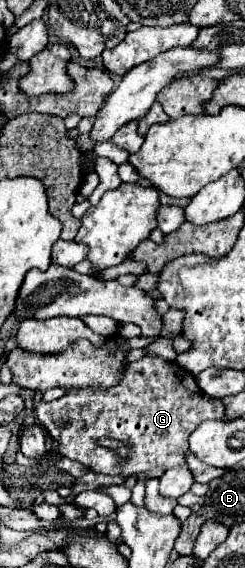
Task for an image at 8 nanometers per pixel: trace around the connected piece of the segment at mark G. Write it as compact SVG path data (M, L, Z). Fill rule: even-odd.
M147 355L139 361L133 361L127 365L123 381L111 389L77 389L65 393L61 399L45 403L41 401L37 405L35 417L37 421L49 431L53 441L59 441L59 453L63 457L69 457L73 461L83 463L95 473L105 473L105 475L131 475L131 473L149 473L155 467L175 467L185 463L185 451L187 451L187 439L189 435L199 427L199 423L207 419L223 419L225 407L221 399L207 401L203 397L203 391L197 387L195 377L179 367L177 363L163 361L159 357ZM101 437L111 437L117 441L131 441L131 455L127 461L117 463L117 457L109 453L109 449L103 449L97 445Z

